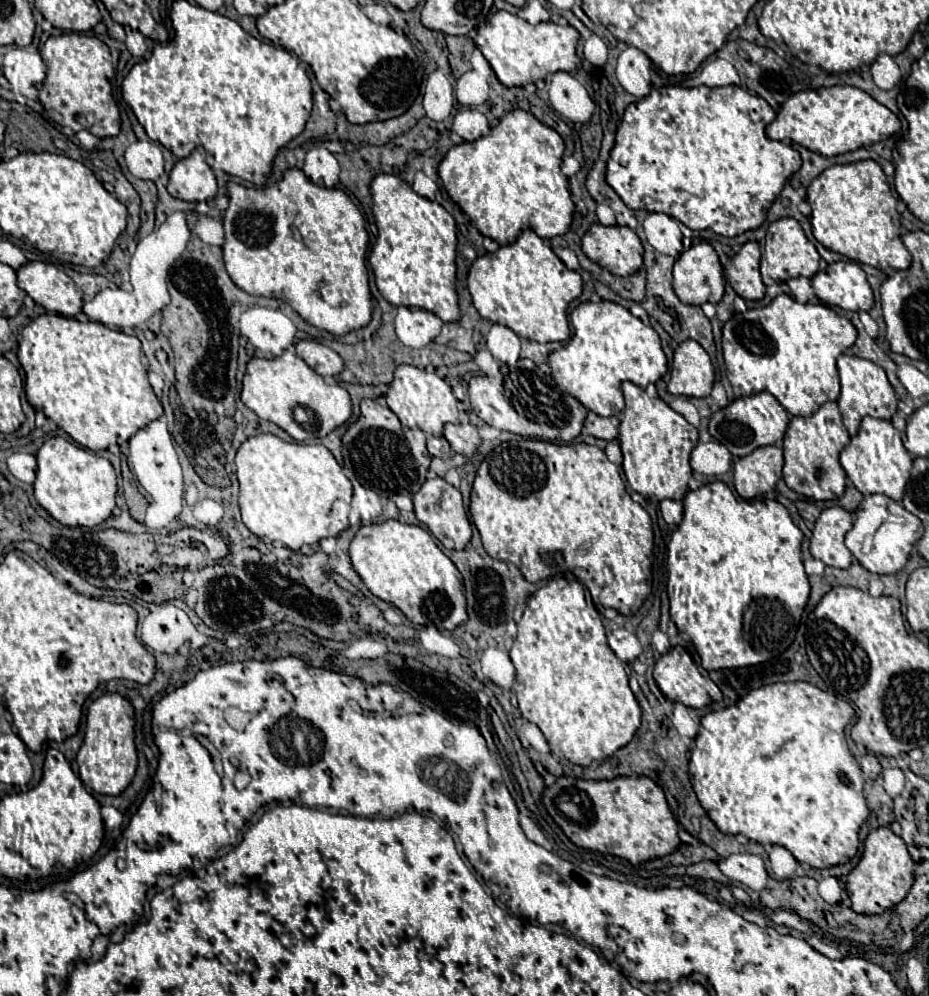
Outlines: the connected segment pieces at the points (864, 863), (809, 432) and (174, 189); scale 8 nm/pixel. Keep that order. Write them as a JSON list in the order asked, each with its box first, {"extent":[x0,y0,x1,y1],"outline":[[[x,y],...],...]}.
[{"extent":[845,827,913,913],"outline":[[[889,827],[873,829],[865,843],[859,863],[847,875],[845,889],[851,899],[851,909],[855,913],[883,913],[901,899],[905,899],[913,883],[913,859],[907,851],[907,845],[897,837]]]},{"extent":[783,403,849,501],"outline":[[[825,403],[809,417],[793,417],[783,437],[783,479],[785,483],[805,497],[827,501],[841,497],[845,491],[845,471],[839,463],[841,449],[849,443],[849,433],[841,421],[837,403]]]},{"extent":[167,147,217,201],"outline":[[[197,147],[189,157],[179,159],[169,175],[167,191],[183,201],[213,201],[217,195],[217,179],[205,163],[205,151]]]}]

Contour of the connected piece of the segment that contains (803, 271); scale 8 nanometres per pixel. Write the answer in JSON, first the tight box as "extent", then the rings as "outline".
{"extent":[759,217,821,282],"outline":[[[783,217],[769,225],[759,268],[762,277],[770,277],[777,282],[789,281],[793,277],[813,277],[819,269],[819,261],[821,257],[815,245],[807,239],[805,231],[793,217]]]}

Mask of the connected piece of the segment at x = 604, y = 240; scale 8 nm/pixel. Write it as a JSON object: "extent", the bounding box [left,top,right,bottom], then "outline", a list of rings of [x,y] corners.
{"extent":[583,223,643,277],"outline":[[[593,223],[583,237],[583,253],[591,261],[601,265],[603,269],[611,271],[613,275],[621,275],[621,277],[633,275],[643,265],[643,245],[641,245],[637,233],[625,225],[607,227],[601,223]]]}

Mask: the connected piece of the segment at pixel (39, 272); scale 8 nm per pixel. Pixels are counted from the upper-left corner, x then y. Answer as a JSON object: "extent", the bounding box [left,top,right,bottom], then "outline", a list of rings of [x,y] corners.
{"extent":[17,261,83,317],"outline":[[[31,261],[17,271],[17,285],[41,307],[65,317],[75,317],[83,295],[69,275],[51,263]]]}

